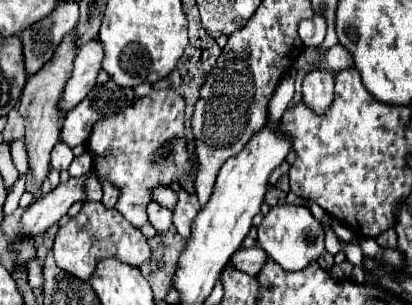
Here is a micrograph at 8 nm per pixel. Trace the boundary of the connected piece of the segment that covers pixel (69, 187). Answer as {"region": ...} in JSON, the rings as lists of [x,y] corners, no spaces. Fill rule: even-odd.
{"region":[[[86,176],[70,178],[46,196],[34,200],[20,218],[18,236],[32,236],[32,240],[38,240],[38,236],[56,224],[74,202],[84,200],[84,180]]]}

